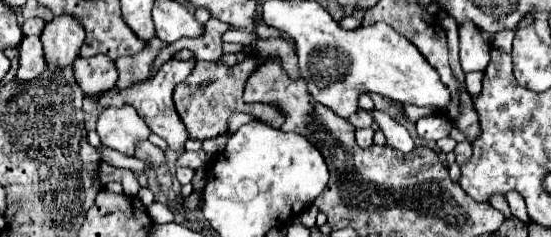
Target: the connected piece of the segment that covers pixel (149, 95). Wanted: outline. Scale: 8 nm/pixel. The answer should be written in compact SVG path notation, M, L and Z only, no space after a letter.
M173 59L173 61L165 63L165 65L159 69L159 73L157 73L155 77L145 79L145 81L141 81L141 83L129 87L129 89L121 89L121 91L119 91L119 89L111 89L111 91L103 93L101 97L97 97L95 101L97 101L101 107L131 103L131 105L139 111L139 115L143 117L143 121L149 125L149 129L151 129L155 135L163 137L171 149L183 151L185 143L189 141L189 133L187 133L185 125L181 123L181 119L179 119L179 115L177 115L177 111L175 111L175 105L173 105L171 95L173 95L175 85L181 83L181 81L185 81L187 75L195 69L195 63L197 63L197 59L189 59L189 61Z

